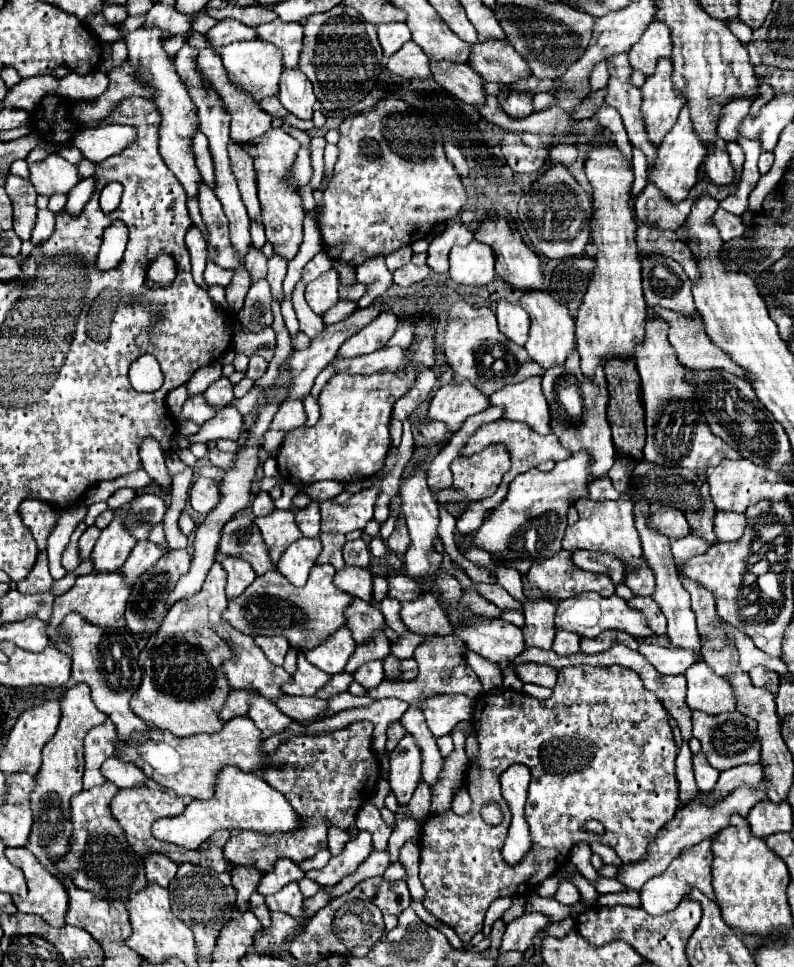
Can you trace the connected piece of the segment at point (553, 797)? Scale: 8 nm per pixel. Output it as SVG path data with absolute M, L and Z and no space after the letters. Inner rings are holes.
M579 665L579 667L565 667L559 671L559 677L557 677L557 685L553 689L553 695L549 699L537 699L537 697L531 697L527 693L521 693L521 691L513 691L513 689L505 689L505 691L499 691L499 693L485 693L481 695L479 699L475 699L475 711L473 711L473 719L471 719L471 725L473 725L473 731L479 739L479 755L475 761L471 761L469 765L469 771L467 771L467 791L473 799L473 811L465 817L459 817L455 815L453 811L447 811L447 815L429 815L427 821L421 825L421 835L419 835L419 847L421 847L421 867L419 867L419 879L421 883L425 885L427 889L427 897L423 901L423 907L433 913L439 921L447 923L449 927L455 929L455 933L463 939L463 941L471 941L473 935L477 931L483 929L483 919L485 919L485 913L489 909L489 905L499 899L499 897L515 897L515 895L521 895L521 885L523 885L523 895L527 893L535 893L535 889L551 875L555 875L555 871L559 871L563 865L565 865L565 859L569 855L569 851L573 849L573 845L585 841L585 843L593 843L593 841L601 841L603 845L609 845L617 855L619 859L629 865L629 863L639 863L647 857L647 847L651 845L651 839L655 839L655 835L659 833L659 829L663 829L667 825L667 821L673 819L675 811L679 809L679 787L677 787L677 779L675 779L675 757L677 757L677 745L675 745L675 739L673 739L673 729L669 727L669 715L667 715L667 709L659 703L659 699L655 699L655 693L653 691L647 691L643 687L643 681L639 679L639 675L635 675L635 671L627 671L625 667L619 667L619 665L611 665L611 667L589 667L589 665ZM511 763L523 763L523 765L529 765L531 769L531 783L529 783L529 793L527 793L527 803L525 803L525 819L529 823L529 829L531 829L531 839L533 839L533 847L531 851L521 859L519 865L515 867L509 867L505 865L503 857L501 857L501 847L503 847L503 841L505 841L505 835L507 835L507 829L509 829L509 823L511 823L511 811L509 811L509 805L505 803L505 799L501 797L501 787L499 787L499 775L511 765ZM489 801L495 801L499 807L501 807L501 813L505 815L505 819L499 823L499 825L489 825L483 821L481 817L481 809L489 803ZM593 817L593 819L599 819L605 827L605 835L589 835L589 833L583 833L581 827L583 823Z

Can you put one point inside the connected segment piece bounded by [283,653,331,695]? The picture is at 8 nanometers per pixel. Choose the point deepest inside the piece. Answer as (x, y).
(307, 680)

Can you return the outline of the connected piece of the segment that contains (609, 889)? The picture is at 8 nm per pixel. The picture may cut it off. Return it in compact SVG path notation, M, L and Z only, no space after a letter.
M599 879L593 883L595 889L603 895L603 893L617 893L617 891L623 891L627 889L619 879Z

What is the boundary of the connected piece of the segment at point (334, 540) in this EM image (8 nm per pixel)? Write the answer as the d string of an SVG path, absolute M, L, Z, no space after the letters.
M321 533L321 543L323 543L323 551L321 555L317 557L317 565L333 565L335 569L343 569L345 563L343 563L343 557L341 557L341 549L345 545L345 535L327 535L327 533Z

